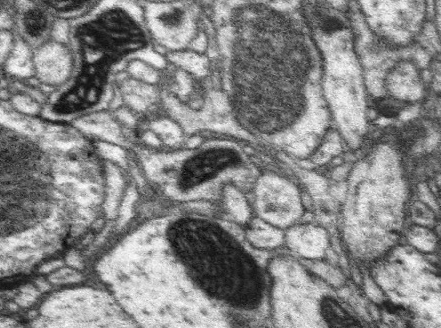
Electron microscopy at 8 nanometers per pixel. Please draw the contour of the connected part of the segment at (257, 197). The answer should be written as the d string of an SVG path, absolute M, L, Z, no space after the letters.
M262 169L254 186L254 210L259 218L286 230L305 212L299 187L271 170Z

